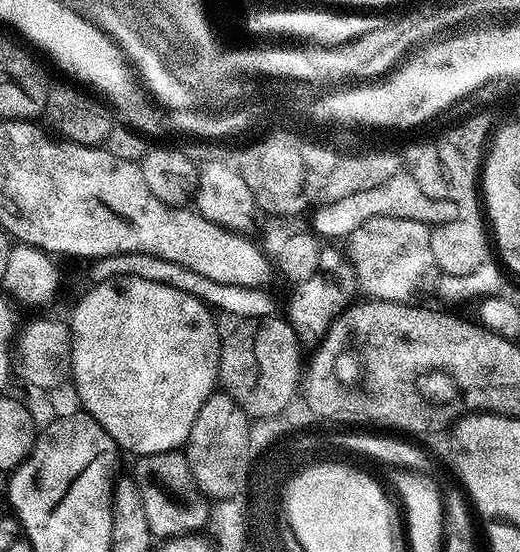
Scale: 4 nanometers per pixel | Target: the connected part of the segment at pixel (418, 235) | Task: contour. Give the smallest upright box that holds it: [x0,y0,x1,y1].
[349,217,440,303]

